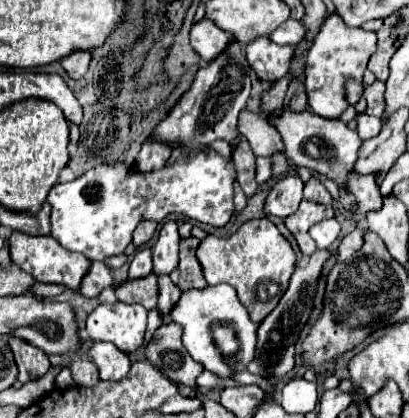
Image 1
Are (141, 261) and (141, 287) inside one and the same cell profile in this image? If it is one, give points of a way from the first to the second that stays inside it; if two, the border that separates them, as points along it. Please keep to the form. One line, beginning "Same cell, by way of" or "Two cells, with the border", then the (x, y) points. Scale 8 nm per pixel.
Two cells, with the border (129, 279), (135, 280), (136, 278), (143, 278), (144, 276), (147, 276), (148, 274), (150, 274), (150, 272), (153, 271)

